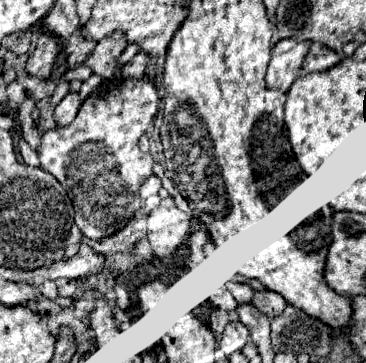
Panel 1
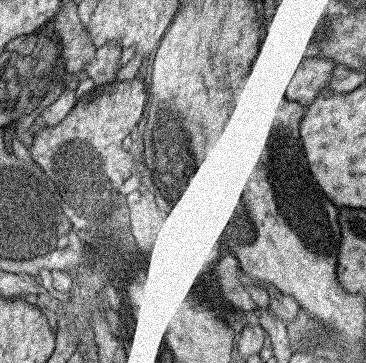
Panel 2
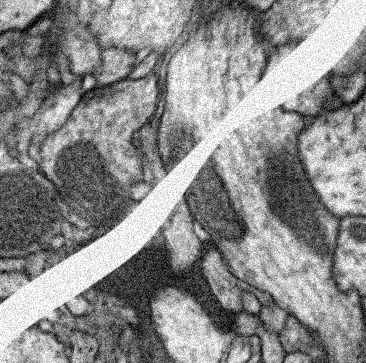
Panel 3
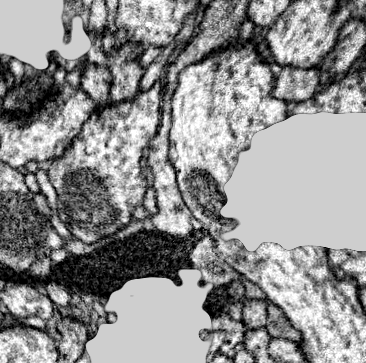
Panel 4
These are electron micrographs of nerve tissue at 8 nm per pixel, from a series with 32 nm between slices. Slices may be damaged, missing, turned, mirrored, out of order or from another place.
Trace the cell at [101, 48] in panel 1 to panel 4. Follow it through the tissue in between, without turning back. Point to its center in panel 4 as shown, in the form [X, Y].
[125, 69]

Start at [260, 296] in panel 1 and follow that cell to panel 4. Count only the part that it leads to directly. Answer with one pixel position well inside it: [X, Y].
[255, 316]

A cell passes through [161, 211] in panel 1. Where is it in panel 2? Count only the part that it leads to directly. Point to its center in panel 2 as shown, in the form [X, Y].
[148, 223]

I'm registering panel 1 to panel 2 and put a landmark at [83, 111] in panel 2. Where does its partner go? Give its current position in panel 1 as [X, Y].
[91, 110]

